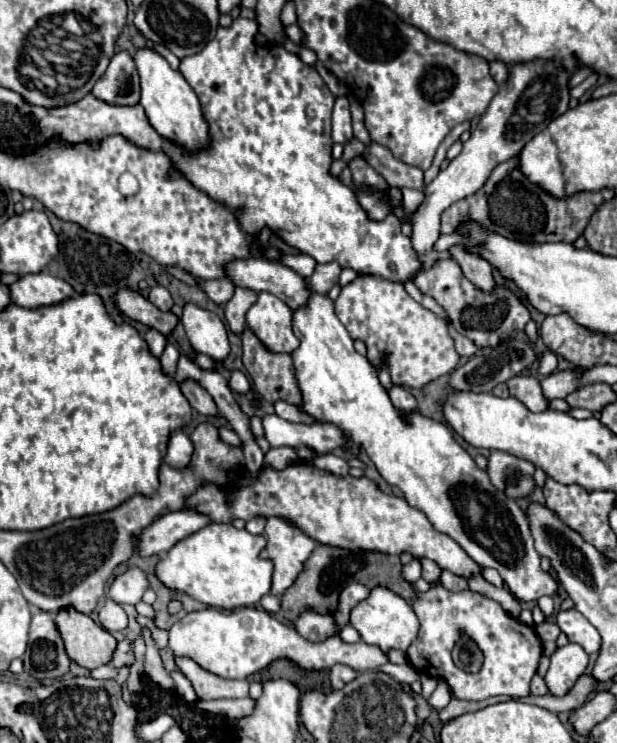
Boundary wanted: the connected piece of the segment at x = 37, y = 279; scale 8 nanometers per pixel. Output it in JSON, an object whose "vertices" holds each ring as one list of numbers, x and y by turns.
{"vertices":[[29,273,21,275,13,285,9,285,9,295,11,303,35,309,65,301,73,295,73,289,63,279,49,273]]}

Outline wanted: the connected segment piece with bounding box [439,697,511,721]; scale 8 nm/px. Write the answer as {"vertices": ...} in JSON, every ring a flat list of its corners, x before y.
{"vertices":[[453,697,451,703,445,709,439,711,439,717,441,717,441,721,451,721,455,717,461,717,461,715,469,713,469,711,479,711,487,705,495,705,495,703,505,701,505,699,511,699,511,697,491,697,491,699,485,699,485,701,459,701,459,699]]}

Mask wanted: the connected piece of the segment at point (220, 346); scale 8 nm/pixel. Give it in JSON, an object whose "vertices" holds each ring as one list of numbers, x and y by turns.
{"vertices":[[187,303,183,307,181,323,195,351,213,357,215,361,223,361,229,355,227,329,215,313]]}

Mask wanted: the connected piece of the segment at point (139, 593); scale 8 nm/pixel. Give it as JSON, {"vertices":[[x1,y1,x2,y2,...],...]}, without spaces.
{"vertices":[[133,567,129,571,125,571,123,575,115,577,111,589,109,589,109,597,117,603,131,603,131,605,137,605,145,593,145,589,149,587,149,581,147,581,147,575]]}

